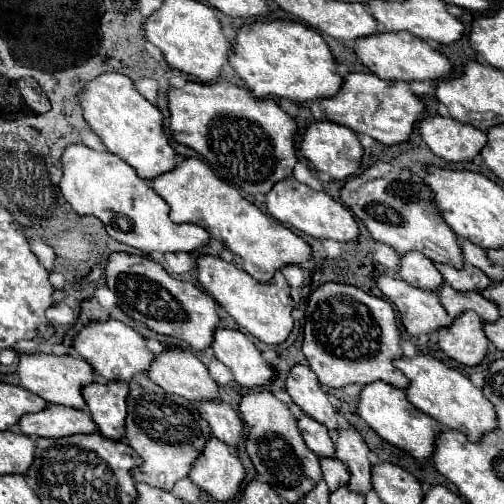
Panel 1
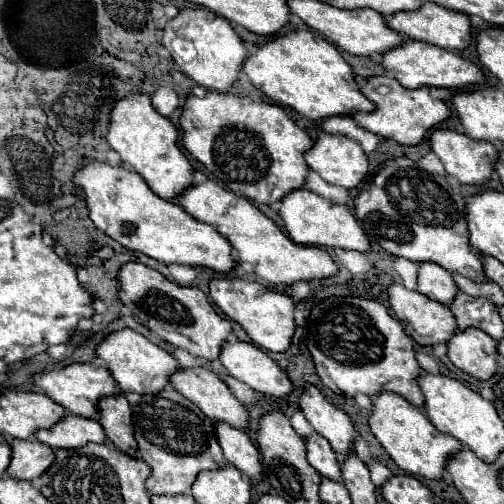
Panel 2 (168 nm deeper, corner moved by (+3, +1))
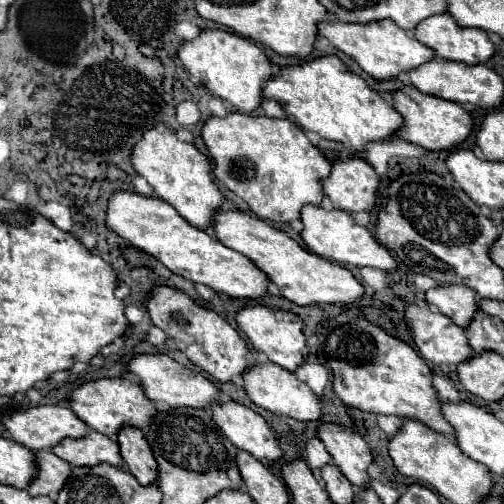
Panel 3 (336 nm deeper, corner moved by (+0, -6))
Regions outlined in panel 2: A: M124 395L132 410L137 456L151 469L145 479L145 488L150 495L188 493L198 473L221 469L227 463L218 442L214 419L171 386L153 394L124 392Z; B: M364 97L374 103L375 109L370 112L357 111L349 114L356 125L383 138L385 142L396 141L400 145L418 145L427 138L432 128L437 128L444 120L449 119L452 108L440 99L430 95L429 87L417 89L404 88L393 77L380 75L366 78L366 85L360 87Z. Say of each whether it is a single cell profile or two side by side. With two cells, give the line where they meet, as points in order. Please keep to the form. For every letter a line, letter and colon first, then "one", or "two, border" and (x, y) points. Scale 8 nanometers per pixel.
A: one
B: one

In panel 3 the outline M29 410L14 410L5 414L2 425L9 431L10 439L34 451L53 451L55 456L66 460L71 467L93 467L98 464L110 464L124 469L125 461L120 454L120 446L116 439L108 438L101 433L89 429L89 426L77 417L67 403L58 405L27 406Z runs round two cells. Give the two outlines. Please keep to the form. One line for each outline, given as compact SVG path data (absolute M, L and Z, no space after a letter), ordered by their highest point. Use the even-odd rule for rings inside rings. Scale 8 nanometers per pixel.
M67 403L58 405L35 405L27 406L29 410L25 412L18 412L19 409L14 410L10 414L5 414L2 418L2 425L9 431L10 439L15 442L26 446L34 451L50 451L65 438L72 438L75 440L84 438L85 435L90 433L89 426L77 417L73 412L72 407Z
M93 429L78 440L65 438L51 450L55 456L69 462L72 468L93 467L98 464L110 464L121 469L126 467L117 440L97 433Z

